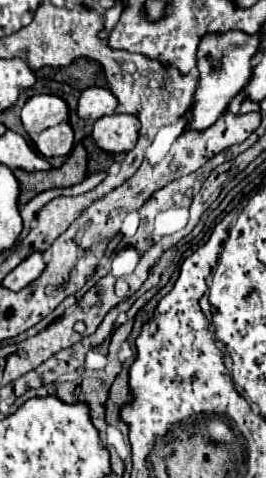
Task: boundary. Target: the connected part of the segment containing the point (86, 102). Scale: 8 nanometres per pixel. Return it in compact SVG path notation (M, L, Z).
M91 86L91 88L85 88L81 92L77 114L83 120L95 122L95 120L99 120L103 116L113 114L115 112L115 106L117 106L117 98L111 94L111 90Z

